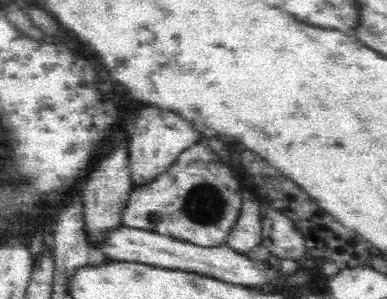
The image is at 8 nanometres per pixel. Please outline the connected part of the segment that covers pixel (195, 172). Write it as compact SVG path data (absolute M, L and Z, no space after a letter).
M201 141L186 148L172 163L168 172L158 175L154 182L133 187L129 202L122 211L121 221L126 227L149 230L203 247L215 247L226 242L230 229L241 214L241 204L242 190L240 184L234 180L232 170L220 160L216 152L208 148L208 144L202 144Z

